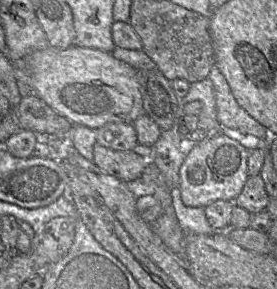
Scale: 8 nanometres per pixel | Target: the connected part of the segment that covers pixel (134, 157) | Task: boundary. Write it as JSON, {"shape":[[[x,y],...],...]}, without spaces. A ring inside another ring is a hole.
{"shape":[[[95,143],[92,162],[104,173],[129,182],[139,178],[147,164],[153,162],[153,151],[151,146],[139,144],[134,149],[118,151]]]}

